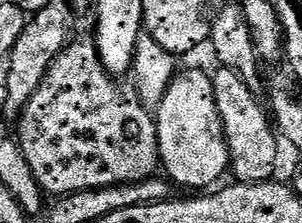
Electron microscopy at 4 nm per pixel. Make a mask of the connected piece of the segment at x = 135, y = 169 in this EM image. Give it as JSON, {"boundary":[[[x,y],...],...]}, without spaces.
{"boundary":[[[94,38],[77,39],[68,42],[61,54],[52,61],[51,67],[47,70],[45,77],[41,81],[41,85],[35,90],[31,99],[28,100],[26,107],[22,111],[21,118],[17,123],[19,124],[19,135],[17,134],[18,145],[24,153],[25,160],[29,163],[29,167],[33,171],[33,176],[36,177],[43,191],[51,197],[71,195],[75,191],[97,190],[102,187],[110,187],[113,184],[146,181],[156,174],[155,167],[157,171],[157,168],[160,166],[159,138],[157,137],[157,129],[155,128],[156,120],[153,118],[152,112],[150,115],[143,108],[146,107],[144,100],[139,99],[138,93],[130,82],[118,83],[120,80],[114,74],[107,71],[105,65],[102,63],[101,57],[98,55]]]}

